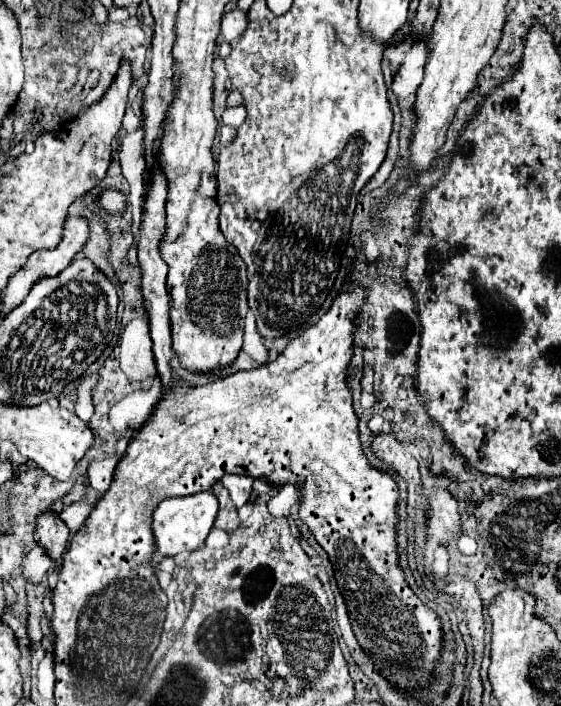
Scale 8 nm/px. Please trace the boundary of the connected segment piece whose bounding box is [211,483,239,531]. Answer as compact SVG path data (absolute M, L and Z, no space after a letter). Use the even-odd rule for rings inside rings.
M215 483L211 487L211 491L219 497L219 513L217 513L217 519L215 519L215 527L227 529L227 531L237 529L239 527L239 517L237 517L235 505L231 505L231 501L229 501L229 493L221 487L221 483Z

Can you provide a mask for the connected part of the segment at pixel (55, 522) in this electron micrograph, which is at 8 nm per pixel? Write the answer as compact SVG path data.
M45 511L37 517L37 529L35 529L37 543L45 549L45 553L51 557L53 563L59 563L69 539L69 529L63 521L57 519L57 513Z

